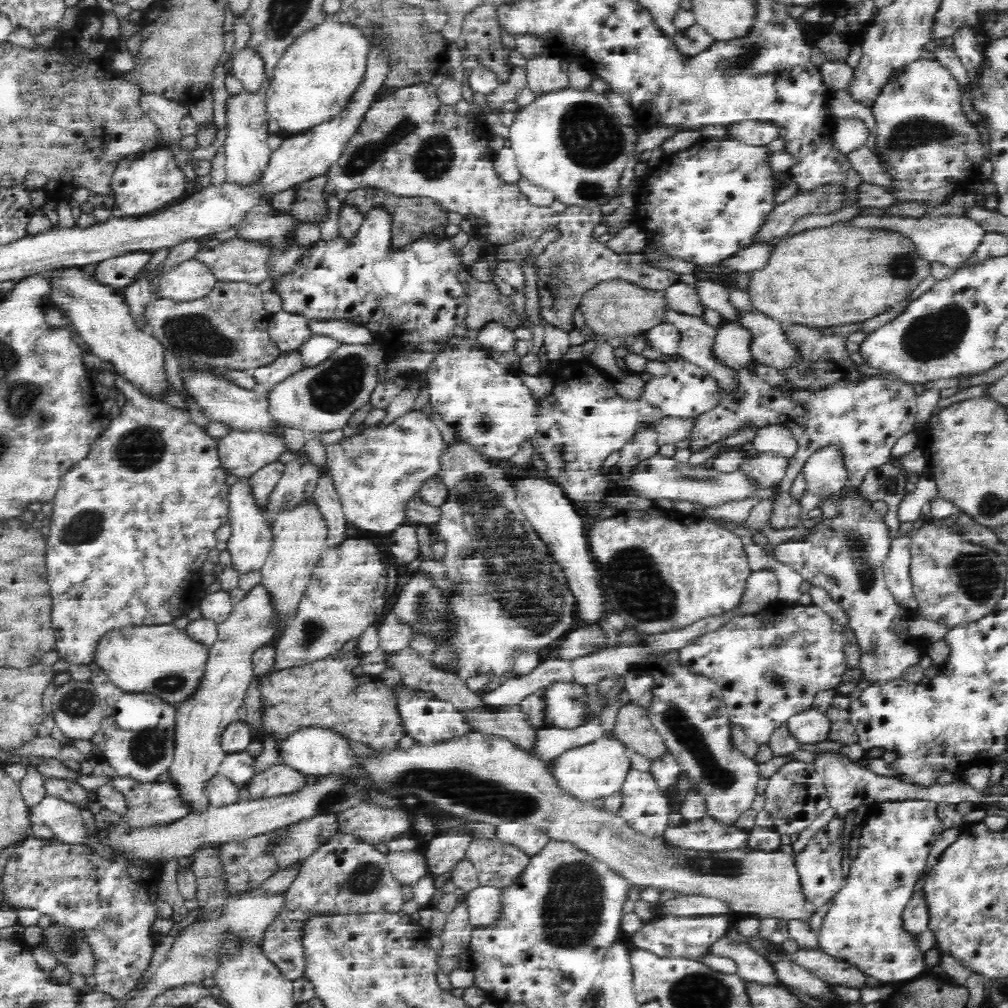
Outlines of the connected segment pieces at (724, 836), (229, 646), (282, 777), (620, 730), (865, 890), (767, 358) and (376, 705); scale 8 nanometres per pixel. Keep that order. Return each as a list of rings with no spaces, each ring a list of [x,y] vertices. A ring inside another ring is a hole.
[[[709,815],[698,822],[666,828],[664,836],[672,846],[715,853],[747,849],[748,838],[750,832],[727,826]]]
[[[262,585],[255,586],[247,597],[233,603],[231,615],[218,625],[218,638],[209,647],[207,673],[196,693],[184,701],[175,712],[175,751],[170,766],[170,780],[184,801],[184,808],[192,814],[204,814],[210,803],[208,784],[219,773],[221,763],[227,756],[221,746],[221,736],[234,720],[238,708],[243,706],[243,698],[255,674],[250,656],[266,642],[274,642],[276,625],[272,622],[272,603]]]
[[[278,764],[256,774],[244,788],[252,800],[268,799],[293,794],[312,781],[312,778],[296,770]]]
[[[628,702],[618,710],[612,734],[614,734],[616,739],[620,739],[625,744],[626,749],[630,753],[637,752],[650,761],[667,754],[667,747],[664,744],[663,738],[658,734],[654,725],[652,725],[647,709],[634,703]]]
[[[922,800],[870,805],[871,813],[862,828],[857,857],[849,868],[845,885],[836,894],[821,927],[816,932],[819,948],[826,954],[855,964],[867,976],[876,978],[881,984],[901,985],[929,975],[923,958],[924,952],[918,949],[916,939],[908,937],[908,933],[904,932],[900,916],[921,883],[931,848],[945,830],[937,816],[936,807],[936,803]]]
[[[738,310],[738,316],[740,316],[740,318],[738,318],[738,321],[732,323],[738,323],[738,325],[740,325],[741,328],[744,328],[745,330],[749,331],[749,334],[751,335],[749,351],[750,351],[750,356],[753,358],[753,360],[761,362],[766,366],[773,366],[774,368],[776,368],[776,370],[779,371],[782,371],[784,370],[785,367],[788,367],[788,364],[792,362],[794,351],[793,351],[793,347],[789,344],[788,338],[785,337],[785,333],[783,332],[782,329],[783,327],[782,324],[756,311],[752,312],[752,311]]]
[[[356,649],[350,652],[338,650],[328,654],[326,658],[270,673],[269,677],[260,682],[264,734],[269,733],[275,737],[277,744],[286,734],[300,730],[301,727],[320,726],[338,733],[346,740],[362,742],[373,750],[392,751],[398,748],[400,738],[407,735],[403,719],[400,718],[398,695],[399,690],[406,686],[403,682],[397,683],[396,686],[388,686],[379,675],[355,676],[352,670],[360,664],[359,655]]]

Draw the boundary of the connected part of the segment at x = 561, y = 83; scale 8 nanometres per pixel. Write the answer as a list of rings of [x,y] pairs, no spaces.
[[[540,55],[527,60],[524,67],[528,71],[527,87],[536,97],[568,87],[568,76],[562,72],[560,57]]]

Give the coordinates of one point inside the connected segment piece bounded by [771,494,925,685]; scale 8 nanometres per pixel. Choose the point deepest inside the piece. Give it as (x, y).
(845, 553)

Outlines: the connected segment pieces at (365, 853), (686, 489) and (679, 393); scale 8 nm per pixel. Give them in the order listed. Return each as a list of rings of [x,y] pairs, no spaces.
[[[336,834],[317,848],[299,866],[298,874],[284,894],[284,906],[276,912],[276,918],[262,932],[262,950],[279,967],[280,972],[293,981],[293,999],[299,1005],[315,997],[314,985],[304,976],[304,949],[300,948],[300,926],[310,914],[364,914],[401,912],[404,904],[402,885],[394,878],[387,861],[387,854],[378,851],[373,844],[356,842],[348,834]]]
[[[658,453],[640,462],[624,483],[630,488],[631,493],[640,498],[648,498],[651,501],[668,498],[673,501],[698,503],[701,506],[718,506],[730,500],[745,500],[756,491],[756,487],[744,478],[740,469],[722,473],[706,464],[692,465],[686,461],[681,463],[674,458],[660,456]]]
[[[449,336],[448,339],[442,339],[440,343],[446,343],[446,350],[442,350],[442,352],[438,352],[438,354],[432,355],[432,362],[430,362],[430,366],[426,368],[424,372],[424,380],[426,386],[426,396],[429,400],[432,407],[442,415],[442,420],[446,422],[446,424],[450,424],[450,428],[454,429],[455,436],[457,438],[462,438],[466,442],[472,443],[472,446],[476,447],[476,450],[480,451],[480,454],[483,454],[490,460],[496,461],[507,461],[508,459],[512,459],[512,456],[518,452],[520,448],[520,444],[524,442],[526,439],[532,437],[532,443],[534,445],[538,445],[540,451],[542,452],[541,456],[546,461],[547,464],[547,478],[550,478],[552,482],[555,482],[558,486],[562,486],[564,492],[567,494],[568,498],[572,499],[572,502],[575,502],[576,508],[582,508],[586,510],[586,514],[588,516],[594,516],[593,520],[596,520],[596,516],[599,513],[599,510],[606,506],[603,503],[603,499],[613,494],[612,486],[608,477],[606,477],[601,472],[602,462],[612,454],[612,452],[618,452],[618,450],[622,449],[624,445],[627,444],[628,441],[631,440],[632,437],[635,436],[636,433],[640,432],[642,429],[654,429],[655,426],[659,423],[662,418],[694,418],[700,417],[700,414],[703,414],[705,411],[711,410],[713,407],[717,406],[718,398],[718,383],[716,379],[706,370],[702,370],[699,366],[684,360],[678,354],[667,357],[666,360],[662,360],[662,363],[668,367],[668,372],[664,374],[664,376],[652,376],[650,380],[646,380],[644,382],[644,388],[642,388],[642,394],[638,396],[638,398],[624,398],[623,395],[620,395],[618,391],[615,390],[613,386],[613,380],[603,371],[599,371],[587,360],[575,361],[574,364],[570,364],[568,362],[562,362],[562,366],[560,370],[558,370],[557,374],[554,376],[554,384],[551,389],[551,393],[546,395],[543,399],[537,398],[533,396],[532,391],[524,385],[523,381],[520,379],[519,373],[516,371],[508,370],[500,364],[495,363],[495,361],[484,352],[484,348],[478,342],[478,338],[476,336],[470,336],[465,338],[458,338]]]

